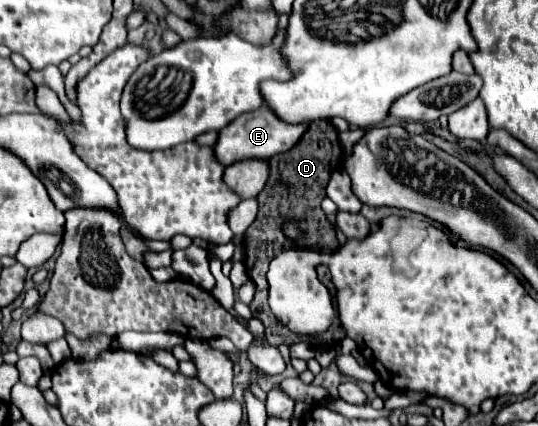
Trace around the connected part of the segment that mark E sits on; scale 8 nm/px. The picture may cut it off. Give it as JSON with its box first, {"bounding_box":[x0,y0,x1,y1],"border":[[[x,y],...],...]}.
{"bounding_box":[215,105,309,165],"border":[[[263,105],[261,109],[239,115],[237,119],[233,119],[227,127],[223,127],[219,131],[219,139],[217,139],[217,145],[215,145],[215,155],[225,165],[235,163],[237,159],[249,159],[249,157],[271,159],[273,155],[289,151],[305,135],[307,127],[309,127],[309,123],[293,125],[293,123],[281,121],[269,107]]]}

